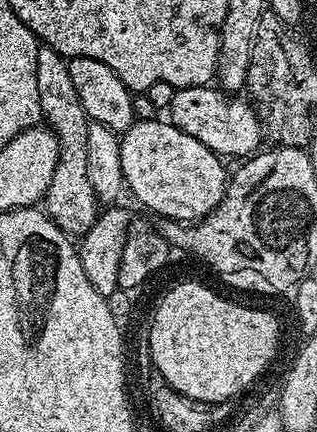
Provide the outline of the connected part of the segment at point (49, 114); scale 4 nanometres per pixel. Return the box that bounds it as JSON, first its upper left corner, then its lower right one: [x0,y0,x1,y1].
[36,45,100,236]

